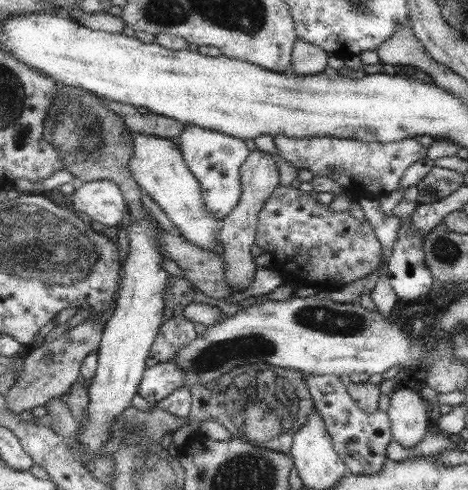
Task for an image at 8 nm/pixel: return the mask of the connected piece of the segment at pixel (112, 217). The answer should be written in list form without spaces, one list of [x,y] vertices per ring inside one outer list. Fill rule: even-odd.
[[[113,180],[81,183],[72,195],[77,212],[85,212],[91,219],[106,226],[118,226],[124,220],[127,203],[123,187]]]

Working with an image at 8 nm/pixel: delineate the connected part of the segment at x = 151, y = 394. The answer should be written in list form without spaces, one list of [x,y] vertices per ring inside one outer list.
[[[168,361],[147,367],[139,386],[139,394],[154,404],[184,386],[185,372],[176,363]]]

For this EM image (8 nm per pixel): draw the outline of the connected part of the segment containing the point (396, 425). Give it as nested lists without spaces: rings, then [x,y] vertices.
[[[401,387],[390,395],[387,415],[393,440],[406,448],[414,446],[431,429],[426,400],[409,387]]]

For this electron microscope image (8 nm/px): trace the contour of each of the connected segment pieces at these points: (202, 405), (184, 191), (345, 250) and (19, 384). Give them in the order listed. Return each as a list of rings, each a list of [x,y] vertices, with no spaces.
[[[256,363],[253,366],[242,365],[232,369],[229,373],[204,384],[194,385],[191,389],[191,422],[189,426],[182,426],[174,431],[173,441],[178,450],[183,449],[195,438],[194,430],[205,418],[213,418],[223,424],[232,437],[241,437],[248,442],[256,442],[256,446],[268,446],[270,450],[284,450],[290,452],[294,444],[295,433],[307,421],[309,414],[314,410],[313,398],[306,388],[303,378],[304,372],[285,369],[284,367]]]
[[[142,131],[129,133],[132,139],[132,158],[128,165],[135,181],[162,208],[185,239],[201,249],[215,253],[210,247],[219,241],[217,236],[222,219],[214,218],[205,210],[200,183],[188,168],[183,154],[176,148],[172,139],[144,134]]]
[[[278,185],[264,206],[259,214],[254,246],[272,255],[273,267],[285,277],[284,284],[309,284],[313,289],[336,290],[379,269],[382,260],[381,244],[366,219],[354,219],[349,211],[334,213],[328,205],[320,204],[310,193],[302,193],[290,185]]]
[[[97,319],[85,320],[77,327],[60,335],[53,341],[46,341],[36,347],[25,360],[21,377],[7,394],[9,407],[20,414],[47,406],[47,404],[64,394],[70,394],[72,387],[83,377],[83,364],[94,351],[101,347],[107,324],[102,324]]]

